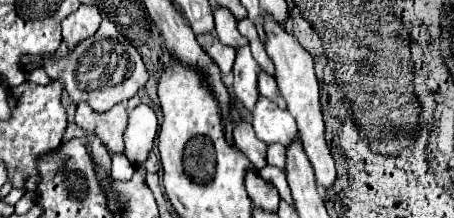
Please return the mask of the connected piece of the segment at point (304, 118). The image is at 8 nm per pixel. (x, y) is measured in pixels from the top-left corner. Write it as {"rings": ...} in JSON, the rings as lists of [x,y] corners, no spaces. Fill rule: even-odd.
{"rings":[[[264,16],[264,26],[266,26],[266,52],[270,56],[270,60],[276,66],[276,82],[280,88],[282,98],[288,104],[288,112],[296,118],[298,122],[298,132],[300,132],[300,140],[304,146],[304,152],[310,160],[310,164],[314,166],[314,174],[316,174],[316,184],[322,190],[328,190],[334,182],[336,182],[336,166],[334,166],[334,158],[330,154],[330,148],[324,140],[324,122],[322,122],[322,108],[320,108],[320,94],[318,94],[318,80],[314,76],[314,60],[312,56],[298,44],[298,40],[286,32],[280,24],[276,24],[272,18]]]}

